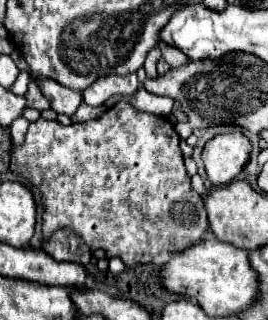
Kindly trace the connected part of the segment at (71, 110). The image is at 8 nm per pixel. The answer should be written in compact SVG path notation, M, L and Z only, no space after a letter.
M44 79L44 81L38 81L38 83L40 83L42 93L50 99L50 107L56 113L64 113L64 115L72 117L76 113L76 109L80 107L80 103L84 101L80 91L74 91L74 89L68 89L64 85L58 85L56 81Z

